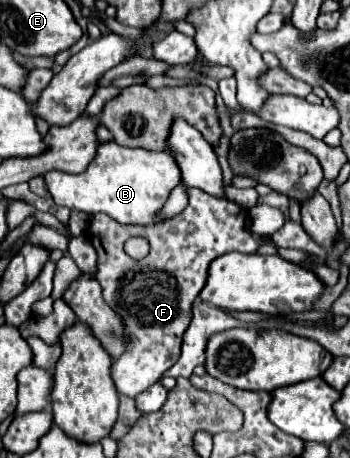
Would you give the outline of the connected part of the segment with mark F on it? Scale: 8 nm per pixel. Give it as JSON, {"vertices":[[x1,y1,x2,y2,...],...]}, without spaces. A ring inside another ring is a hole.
{"vertices":[[188,188,188,208,180,212,178,216,164,220,158,226,122,226,114,222,106,214,94,214,90,218,90,226,86,230,86,238,94,246,98,260,96,260,96,272,94,278,102,286,102,298,106,304,110,304,116,314,122,318,124,324,124,336,126,336,126,350,122,352,120,358,116,358,110,366,110,376,116,384,116,390,124,396,134,398,136,394,144,392,150,388,154,382,162,378,162,374,178,360,180,356,180,344,182,336,186,332,186,326,190,326,192,318,192,302,200,294,200,290,206,284,206,274,208,266,214,258,226,254,226,252,256,252,258,250,258,240,250,234,246,228,246,210,240,208,238,204,222,198,214,198,198,188],[132,236,142,236,150,244,150,252,142,260,132,260,124,252,124,242]]}

